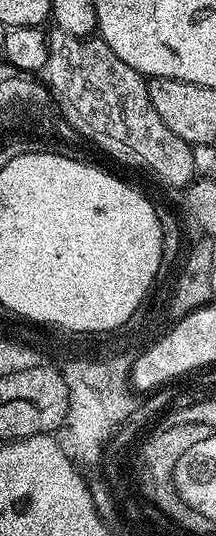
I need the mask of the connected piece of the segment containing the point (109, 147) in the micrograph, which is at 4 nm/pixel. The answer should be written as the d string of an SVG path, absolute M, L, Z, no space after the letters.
M56 29L48 32L49 52L47 53L47 65L43 72L44 82L47 84L52 100L56 103L56 110L60 112L63 118L80 133L82 140L94 143L97 147L102 147L109 155L114 155L121 163L126 163L129 167L146 167L153 175L158 175L165 183L170 183L173 187L184 189L193 182L195 172L193 169L193 147L187 141L183 141L183 137L179 137L175 133L171 133L171 129L167 129L167 125L163 122L163 117L159 117L159 113L155 113L155 105L151 105L151 97L149 96L149 84L146 76L140 75L135 69L131 69L131 65L127 65L127 61L123 61L123 57L119 57L114 53L105 42L99 37L86 37L80 39L71 33L65 33Z

